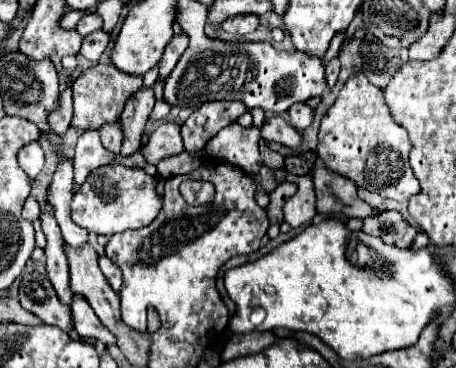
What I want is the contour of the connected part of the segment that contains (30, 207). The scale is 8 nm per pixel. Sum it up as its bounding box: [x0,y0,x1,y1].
[23,196,41,222]

